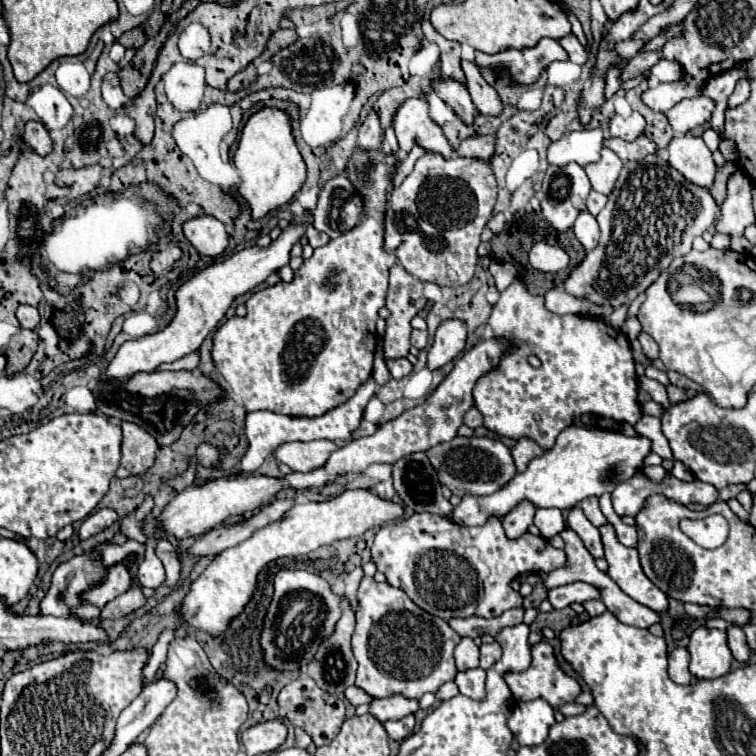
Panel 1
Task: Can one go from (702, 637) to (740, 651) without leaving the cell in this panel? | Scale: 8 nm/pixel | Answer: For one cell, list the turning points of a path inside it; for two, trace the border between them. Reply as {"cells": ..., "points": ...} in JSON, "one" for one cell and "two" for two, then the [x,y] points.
{"cells":"two","points":[[726,631],[727,644],[729,645],[729,650],[731,650],[731,654],[733,655],[734,659]]}

